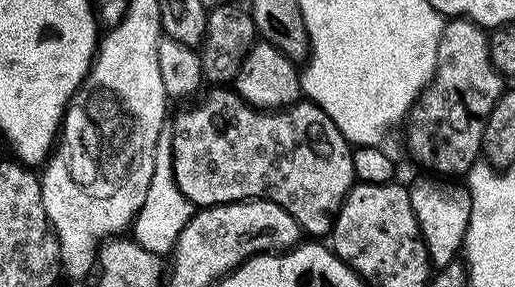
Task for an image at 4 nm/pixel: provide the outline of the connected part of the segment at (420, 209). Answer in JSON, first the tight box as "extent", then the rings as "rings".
{"extent":[409,175,472,269],"rings":[[[425,175],[409,182],[411,208],[414,209],[415,219],[419,223],[424,244],[427,247],[428,259],[433,268],[439,269],[457,260],[463,250],[466,229],[469,227],[472,212],[472,195],[467,186],[450,185],[449,180]]]}

